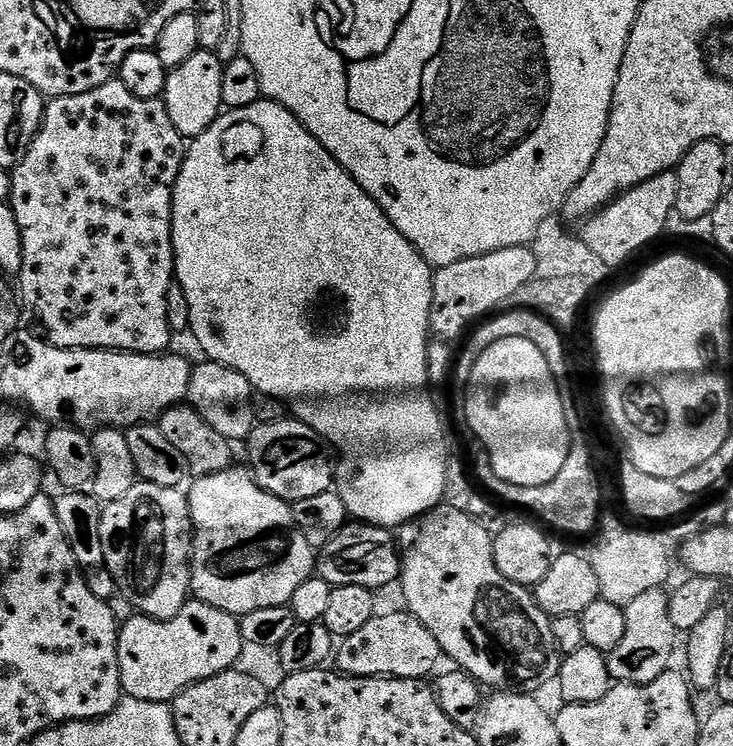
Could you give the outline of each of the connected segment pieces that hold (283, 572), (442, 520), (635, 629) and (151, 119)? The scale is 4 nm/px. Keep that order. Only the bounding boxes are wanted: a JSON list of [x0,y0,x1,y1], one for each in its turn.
[[187,466,318,618],[398,506,562,694],[607,587,677,684],[10,78,185,356]]

